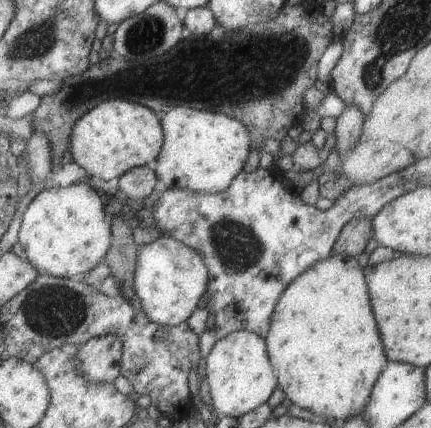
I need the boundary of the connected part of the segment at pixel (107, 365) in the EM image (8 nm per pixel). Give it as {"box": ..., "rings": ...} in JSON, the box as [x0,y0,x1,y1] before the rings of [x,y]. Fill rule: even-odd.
{"box":[75,334,121,382],"rings":[[[115,334],[91,337],[79,345],[75,356],[75,370],[87,381],[113,382],[120,374],[121,340]]]}

